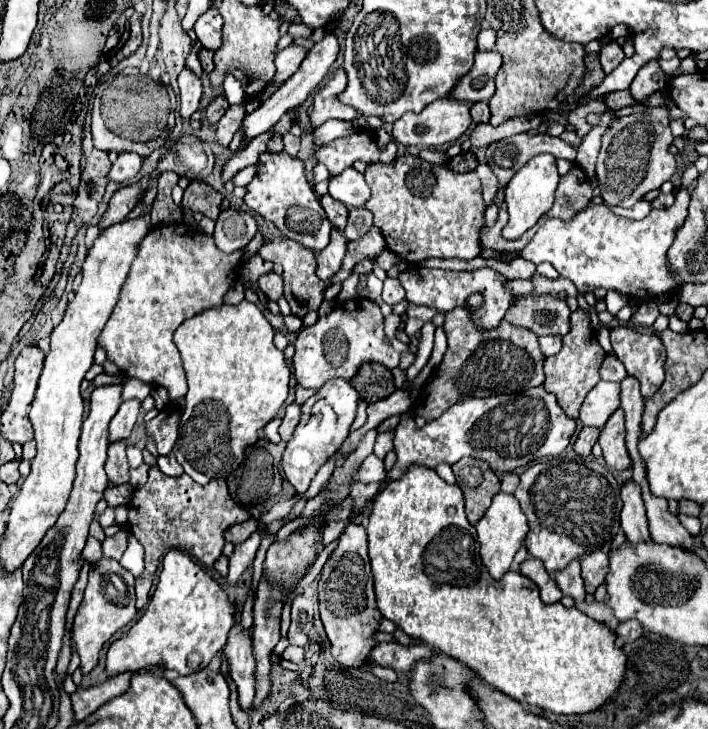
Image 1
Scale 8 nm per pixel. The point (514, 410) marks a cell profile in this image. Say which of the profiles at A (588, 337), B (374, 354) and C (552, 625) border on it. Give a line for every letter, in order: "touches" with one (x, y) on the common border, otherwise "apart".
A: touches (558, 403)
B: apart
C: touches (410, 466)

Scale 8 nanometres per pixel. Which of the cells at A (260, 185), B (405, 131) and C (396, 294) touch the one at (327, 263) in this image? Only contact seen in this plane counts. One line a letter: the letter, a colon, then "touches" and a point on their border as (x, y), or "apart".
A: touches (327, 243)
B: apart
C: apart

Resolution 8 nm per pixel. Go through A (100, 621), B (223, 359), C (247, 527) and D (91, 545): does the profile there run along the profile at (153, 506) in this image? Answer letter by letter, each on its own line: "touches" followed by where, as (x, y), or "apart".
A: touches (135, 596)
B: touches (205, 483)
C: touches (232, 524)
D: apart

